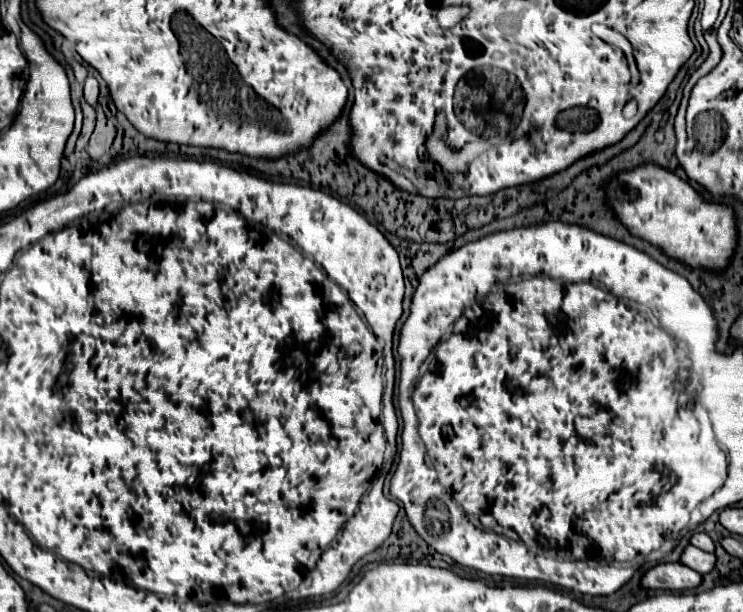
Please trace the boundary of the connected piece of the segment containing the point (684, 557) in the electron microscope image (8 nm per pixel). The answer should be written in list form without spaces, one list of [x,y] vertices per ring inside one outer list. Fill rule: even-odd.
[[[689,544],[689,546],[683,550],[679,562],[685,564],[685,566],[689,566],[691,570],[695,570],[695,572],[699,572],[699,574],[707,574],[709,568],[715,566],[715,554],[703,552],[703,550],[699,550],[699,548],[695,548],[695,546]]]

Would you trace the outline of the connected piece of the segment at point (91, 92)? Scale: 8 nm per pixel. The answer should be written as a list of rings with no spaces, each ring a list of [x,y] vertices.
[[[87,76],[83,94],[85,94],[85,100],[87,100],[87,104],[91,104],[91,106],[95,106],[95,104],[97,104],[97,94],[99,94],[99,86],[97,86],[97,80],[95,80],[93,76]]]

